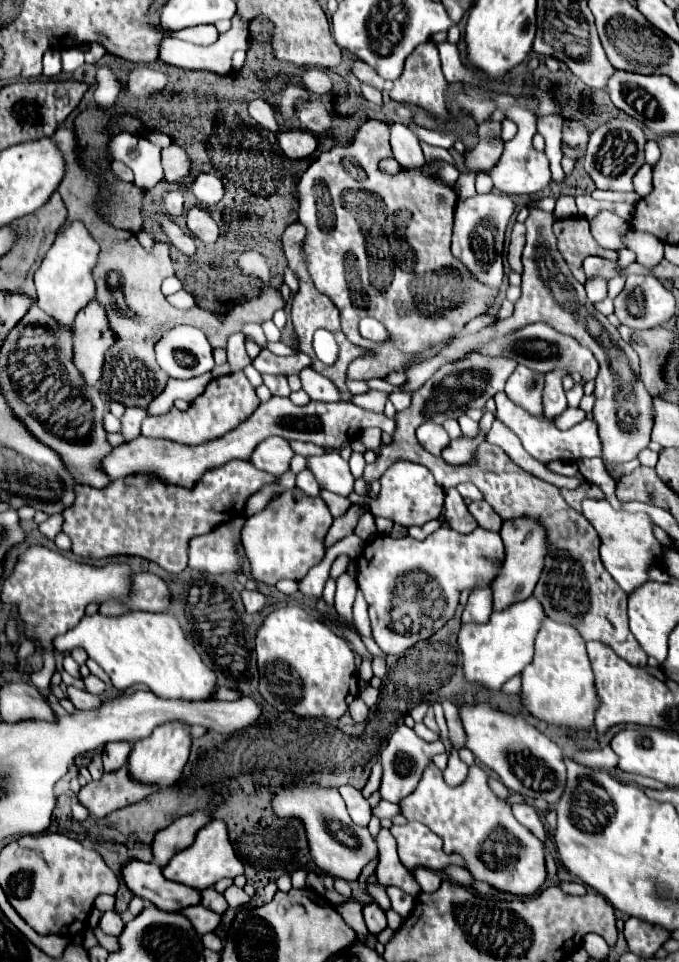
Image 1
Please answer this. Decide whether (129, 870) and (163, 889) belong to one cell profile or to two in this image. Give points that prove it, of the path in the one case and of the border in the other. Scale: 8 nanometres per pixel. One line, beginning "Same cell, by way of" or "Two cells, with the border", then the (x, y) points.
Same cell, by way of (146, 878)

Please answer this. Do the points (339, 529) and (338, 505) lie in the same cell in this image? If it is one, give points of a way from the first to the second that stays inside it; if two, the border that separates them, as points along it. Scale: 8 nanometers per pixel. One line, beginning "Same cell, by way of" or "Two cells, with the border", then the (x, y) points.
Two cells, with the border (333, 519), (337, 519), (338, 517), (342, 517), (342, 515), (345, 515), (346, 511), (348, 511), (348, 509), (350, 509), (350, 507), (353, 505)

